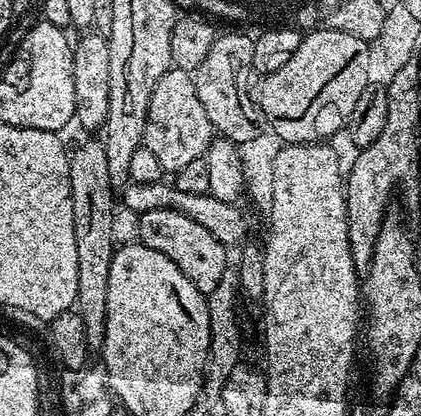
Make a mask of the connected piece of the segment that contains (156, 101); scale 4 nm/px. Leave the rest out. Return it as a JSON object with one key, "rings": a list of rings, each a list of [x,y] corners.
{"rings":[[[171,66],[164,77],[156,81],[156,89],[152,89],[144,146],[152,149],[154,156],[160,160],[163,172],[173,173],[184,169],[184,165],[203,158],[214,134],[208,113],[204,113],[204,105],[200,105],[200,97],[196,97],[193,74]]]}

